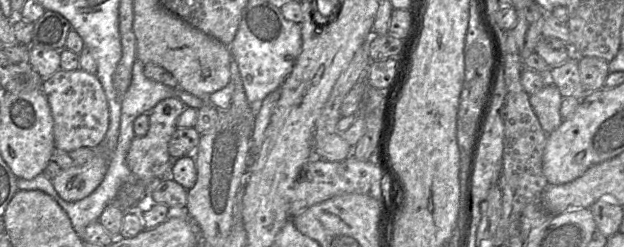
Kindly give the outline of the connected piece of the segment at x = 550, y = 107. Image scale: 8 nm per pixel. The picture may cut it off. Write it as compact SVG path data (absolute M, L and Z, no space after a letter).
M548 82L538 92L531 94L530 104L543 130L550 134L557 129L564 120L560 114L563 96L556 85Z

